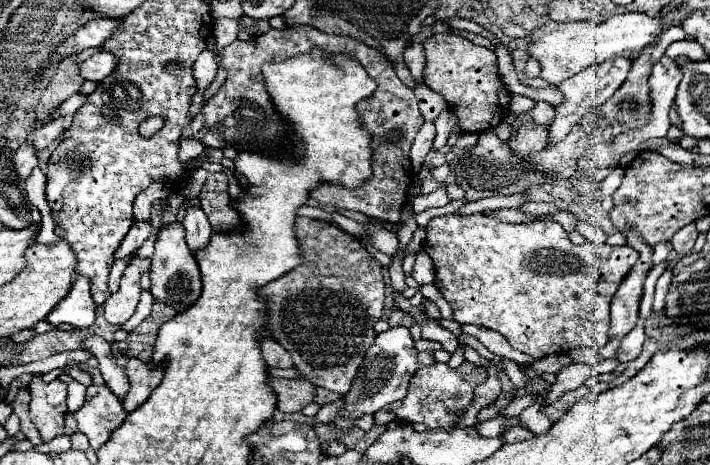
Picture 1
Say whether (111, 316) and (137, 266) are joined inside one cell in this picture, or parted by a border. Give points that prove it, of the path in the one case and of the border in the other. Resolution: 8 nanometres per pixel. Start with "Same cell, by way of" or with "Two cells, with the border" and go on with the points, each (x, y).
Same cell, by way of (125, 293)

